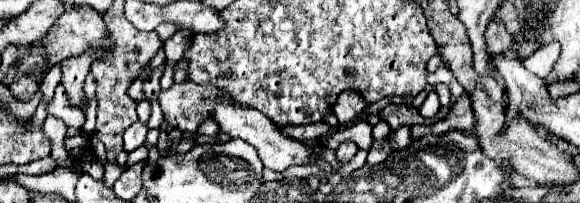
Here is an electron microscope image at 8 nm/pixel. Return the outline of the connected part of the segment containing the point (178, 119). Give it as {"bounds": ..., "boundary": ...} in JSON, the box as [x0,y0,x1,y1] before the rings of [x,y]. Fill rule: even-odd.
{"bounds":[157,81,229,133],"boundary":[[[191,81],[175,83],[171,89],[161,91],[157,97],[167,125],[183,133],[195,133],[197,125],[203,121],[203,109],[209,111],[209,105],[219,99],[229,101],[225,93],[209,89],[209,85],[193,85]]]}

